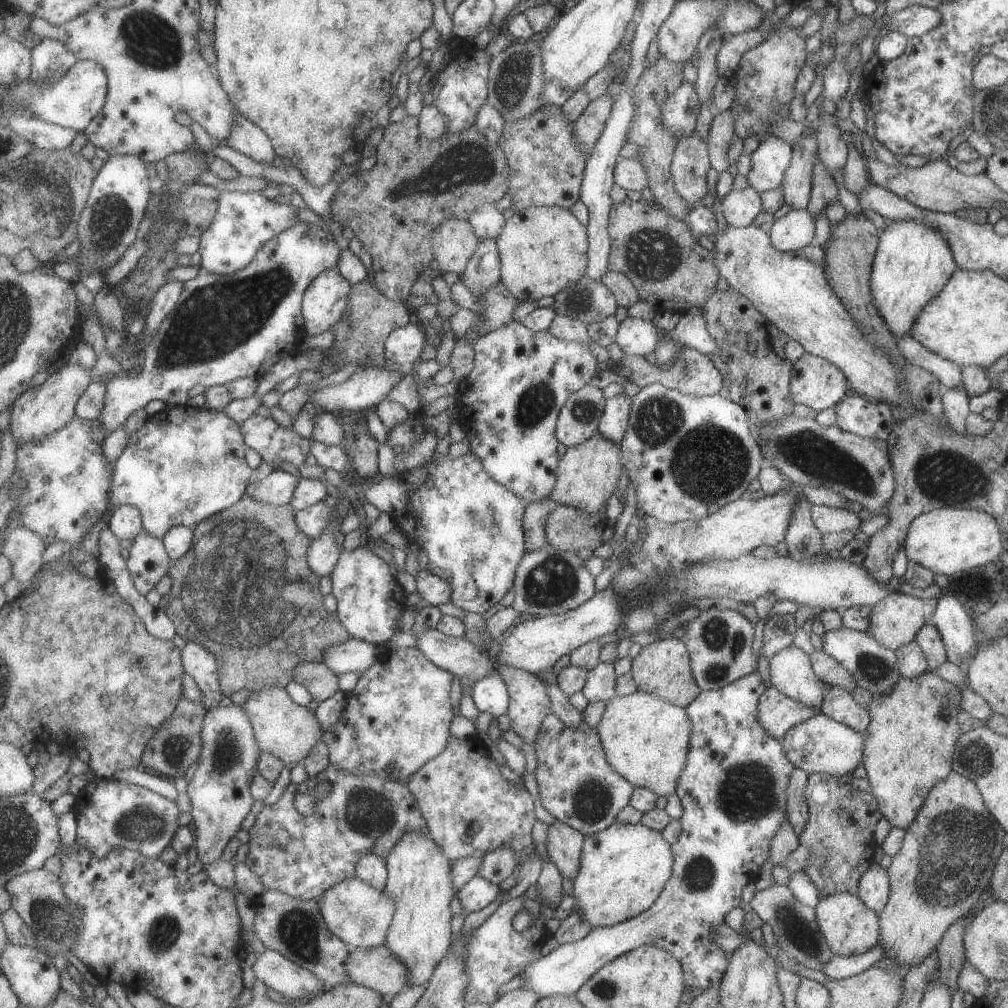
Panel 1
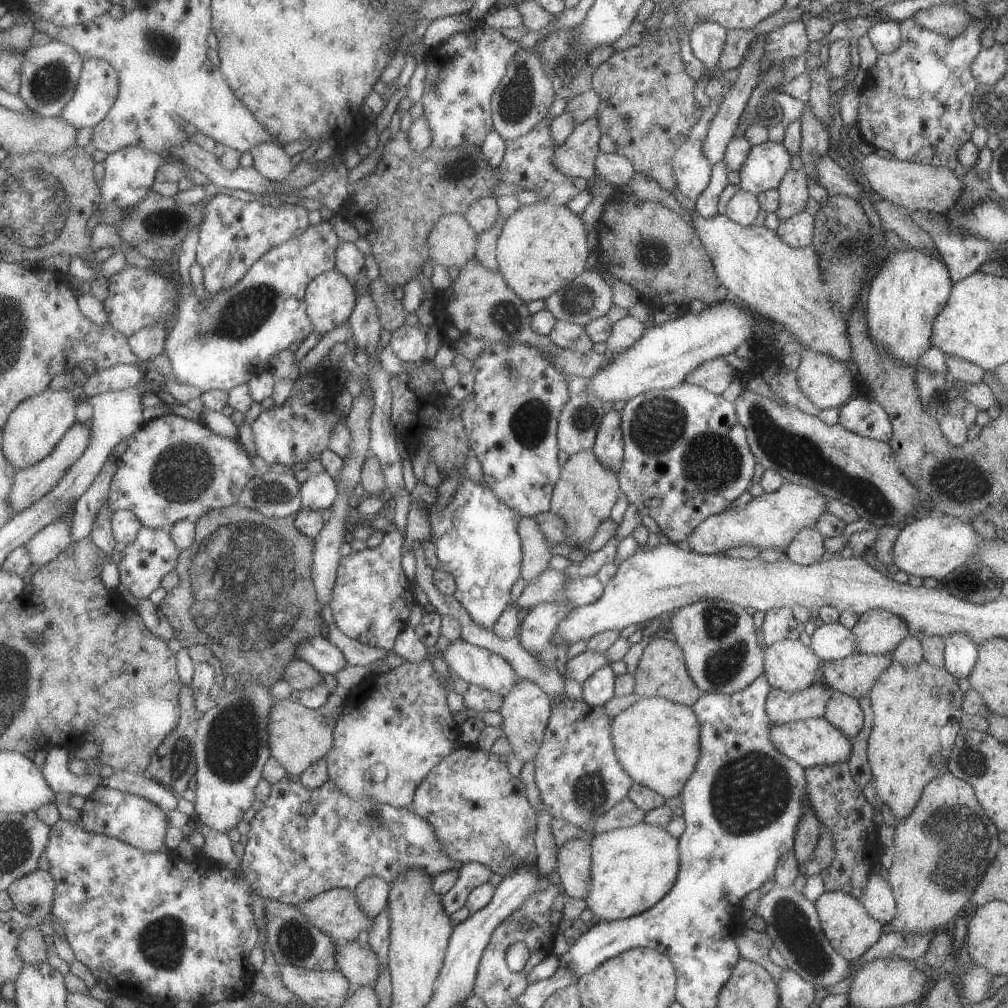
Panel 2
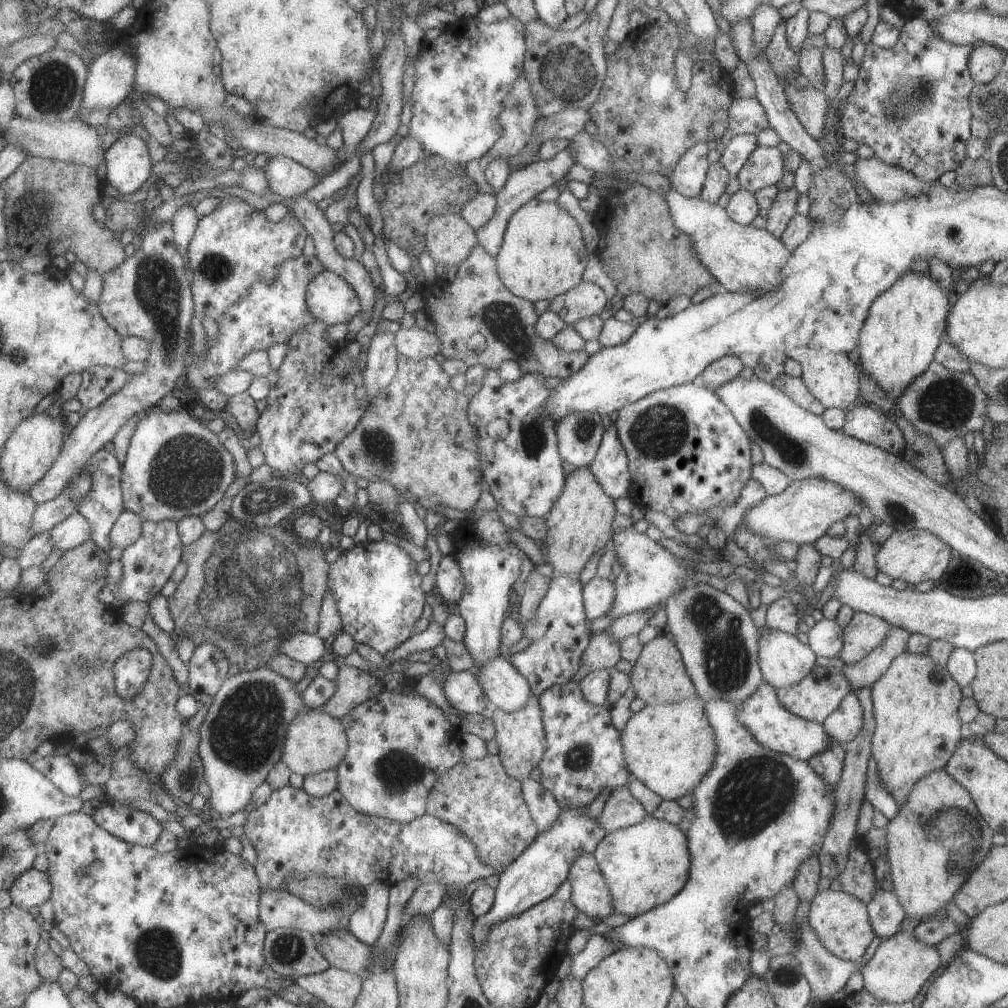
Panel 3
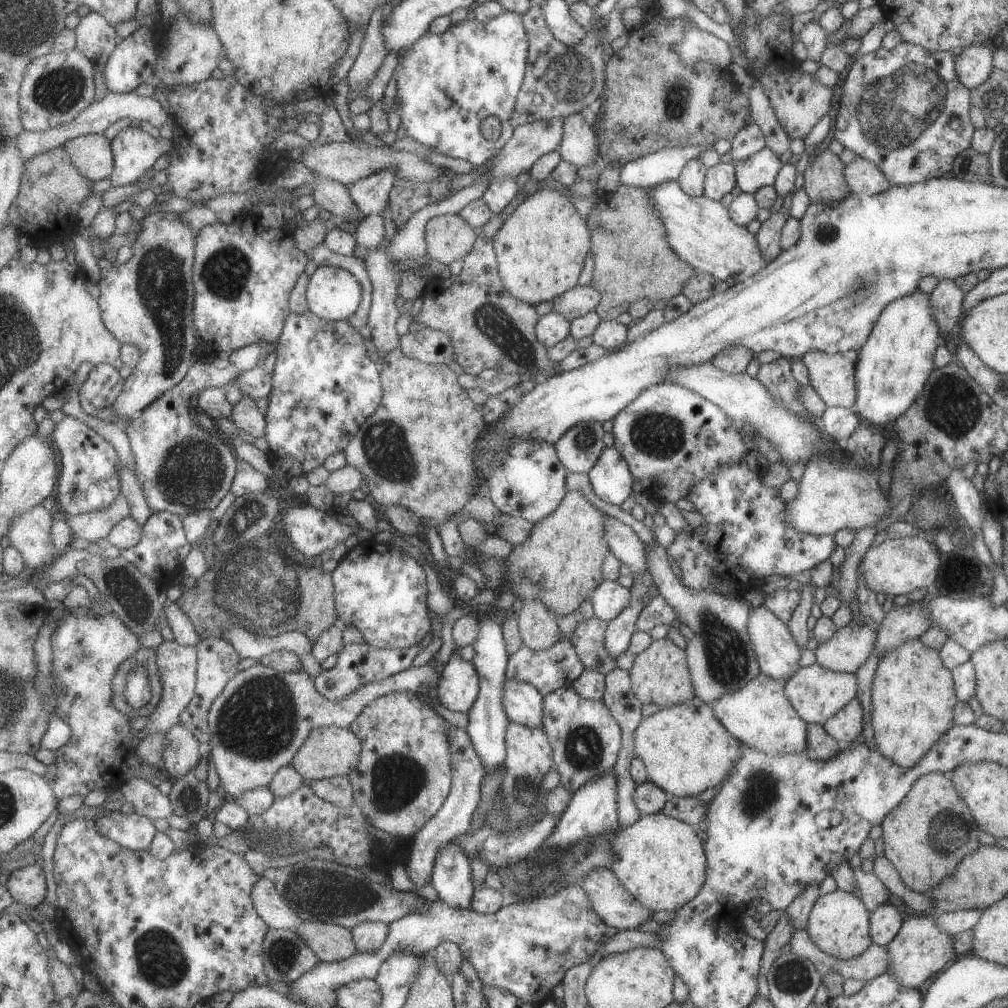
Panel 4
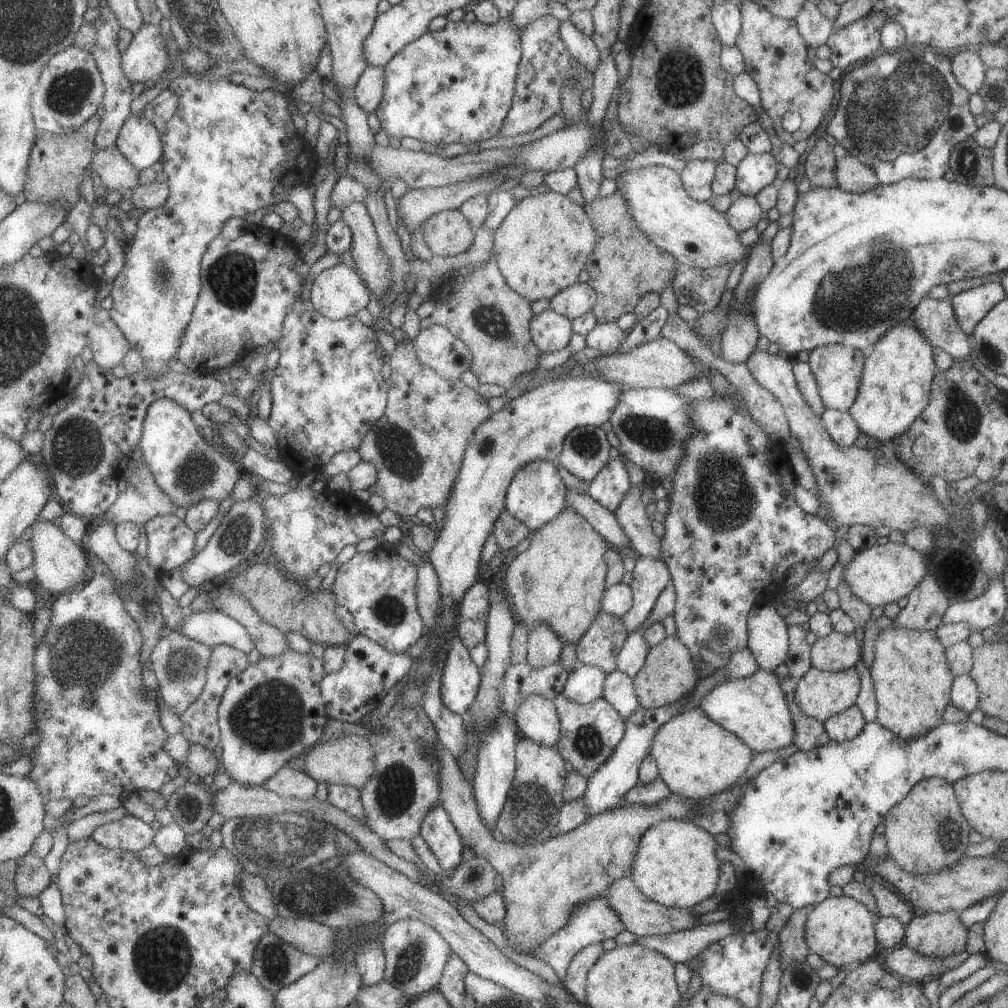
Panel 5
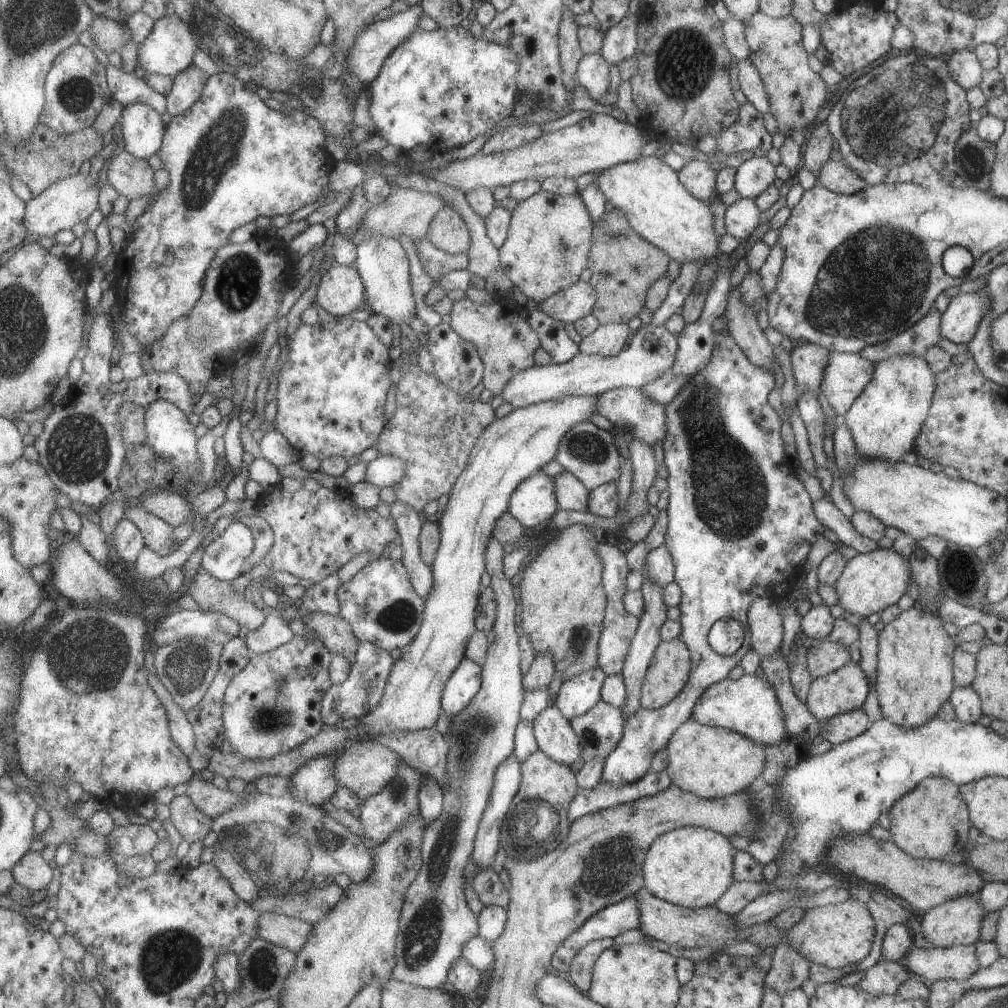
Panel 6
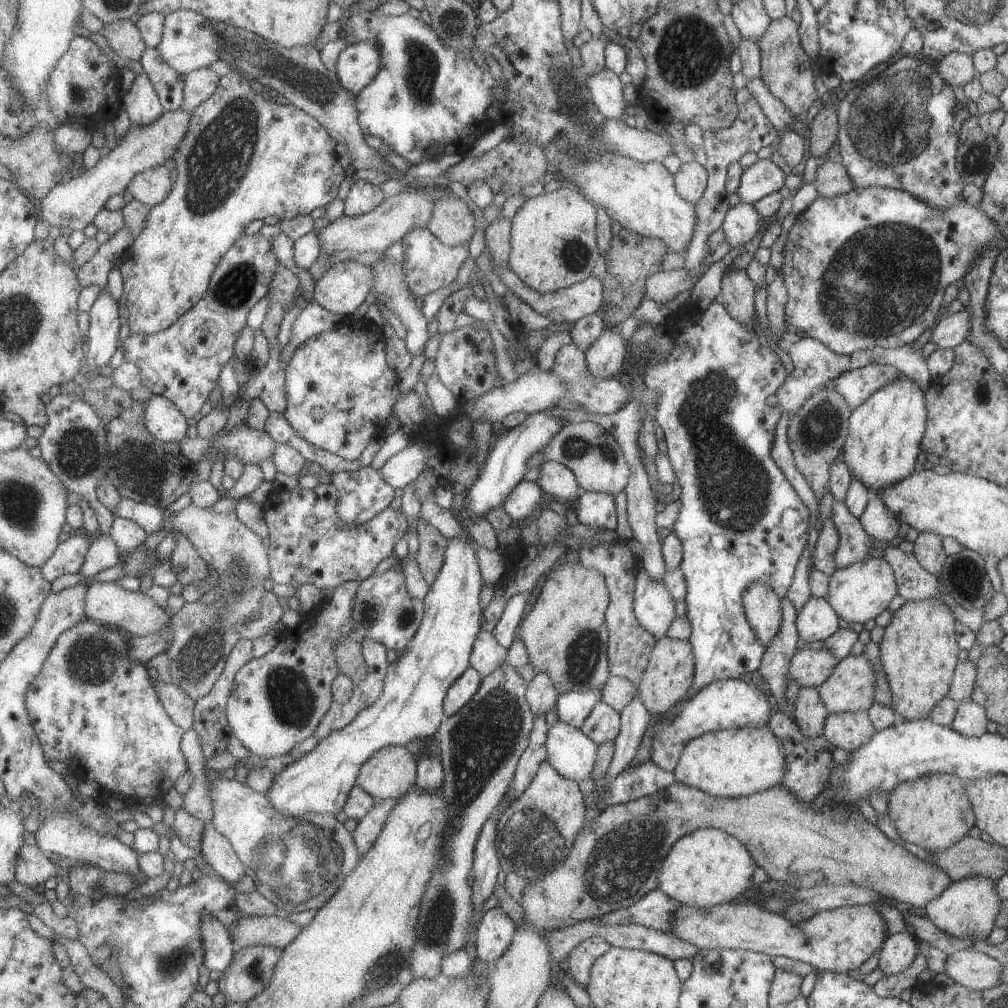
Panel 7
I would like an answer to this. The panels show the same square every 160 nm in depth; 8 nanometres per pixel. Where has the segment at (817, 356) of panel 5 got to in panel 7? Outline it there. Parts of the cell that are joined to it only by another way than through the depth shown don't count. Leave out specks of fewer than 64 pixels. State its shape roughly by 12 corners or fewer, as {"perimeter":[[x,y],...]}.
{"perimeter":[[871,363],[841,373],[835,388],[853,410],[893,382],[894,366]]}

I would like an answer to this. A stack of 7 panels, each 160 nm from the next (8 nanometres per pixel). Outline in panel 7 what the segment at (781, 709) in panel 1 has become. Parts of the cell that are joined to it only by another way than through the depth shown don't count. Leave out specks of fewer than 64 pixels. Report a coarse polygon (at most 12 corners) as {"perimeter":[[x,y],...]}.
{"perimeter":[[847,655],[816,689],[829,713],[867,711],[876,674]]}

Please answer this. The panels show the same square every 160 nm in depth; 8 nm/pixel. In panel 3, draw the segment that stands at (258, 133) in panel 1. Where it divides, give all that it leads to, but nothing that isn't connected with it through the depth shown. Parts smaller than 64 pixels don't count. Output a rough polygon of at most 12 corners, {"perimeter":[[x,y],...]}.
{"perimeter":[[283,155],[263,169],[272,192],[305,195],[321,182],[314,170]]}

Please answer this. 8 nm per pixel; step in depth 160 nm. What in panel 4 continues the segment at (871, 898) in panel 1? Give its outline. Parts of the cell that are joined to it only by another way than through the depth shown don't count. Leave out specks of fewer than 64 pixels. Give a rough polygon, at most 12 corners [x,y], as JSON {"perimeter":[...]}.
{"perimeter":[[893,905],[869,915],[873,944],[886,946],[904,921]]}

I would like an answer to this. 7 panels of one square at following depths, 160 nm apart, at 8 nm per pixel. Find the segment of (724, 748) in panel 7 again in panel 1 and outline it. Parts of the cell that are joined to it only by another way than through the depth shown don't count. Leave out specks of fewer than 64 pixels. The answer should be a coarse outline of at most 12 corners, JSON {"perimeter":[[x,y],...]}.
{"perimeter":[[613,697],[594,728],[607,762],[667,797],[686,761],[685,707]]}

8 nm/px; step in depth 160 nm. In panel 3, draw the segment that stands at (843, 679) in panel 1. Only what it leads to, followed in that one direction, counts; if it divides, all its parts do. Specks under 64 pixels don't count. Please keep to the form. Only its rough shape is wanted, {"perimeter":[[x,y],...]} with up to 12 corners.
{"perimeter":[[890,626],[860,661],[838,664],[853,691],[871,686],[906,650],[911,633]]}

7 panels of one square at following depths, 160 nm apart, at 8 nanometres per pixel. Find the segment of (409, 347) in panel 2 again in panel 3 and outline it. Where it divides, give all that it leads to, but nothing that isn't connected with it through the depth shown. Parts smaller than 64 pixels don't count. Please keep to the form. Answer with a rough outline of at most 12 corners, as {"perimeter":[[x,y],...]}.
{"perimeter":[[415,325],[396,333],[400,354],[417,360],[442,349],[435,332]]}

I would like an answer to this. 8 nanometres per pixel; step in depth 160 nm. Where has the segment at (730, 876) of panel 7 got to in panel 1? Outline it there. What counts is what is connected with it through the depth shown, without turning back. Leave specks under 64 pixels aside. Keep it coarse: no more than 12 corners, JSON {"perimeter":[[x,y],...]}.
{"perimeter":[[640,822],[585,836],[570,882],[595,928],[657,900],[670,844]]}

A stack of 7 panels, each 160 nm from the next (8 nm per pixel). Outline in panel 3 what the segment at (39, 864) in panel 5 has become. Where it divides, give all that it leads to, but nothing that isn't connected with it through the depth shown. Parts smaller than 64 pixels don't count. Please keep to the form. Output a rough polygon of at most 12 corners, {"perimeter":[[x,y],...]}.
{"perimeter":[[30,868],[10,891],[16,905],[36,911],[52,898],[51,875]]}

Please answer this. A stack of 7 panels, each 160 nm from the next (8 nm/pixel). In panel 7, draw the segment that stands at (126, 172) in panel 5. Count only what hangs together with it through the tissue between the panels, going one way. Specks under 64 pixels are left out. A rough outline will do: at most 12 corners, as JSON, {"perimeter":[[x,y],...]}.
{"perimeter":[[159,165],[137,173],[128,192],[154,207],[165,202],[175,182]]}

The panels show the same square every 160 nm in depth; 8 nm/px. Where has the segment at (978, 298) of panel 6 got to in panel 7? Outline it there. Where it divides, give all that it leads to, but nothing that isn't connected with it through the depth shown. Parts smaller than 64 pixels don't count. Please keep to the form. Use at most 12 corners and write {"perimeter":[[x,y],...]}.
{"perimeter":[[965,309],[940,319],[930,341],[935,349],[953,349],[969,332]]}

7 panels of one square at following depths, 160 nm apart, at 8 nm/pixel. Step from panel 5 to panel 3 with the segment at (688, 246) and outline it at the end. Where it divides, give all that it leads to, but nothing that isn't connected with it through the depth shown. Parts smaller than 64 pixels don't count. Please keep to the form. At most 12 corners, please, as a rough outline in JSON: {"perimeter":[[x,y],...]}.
{"perimeter":[[663,196],[722,290],[776,287],[790,250],[724,207]]}

